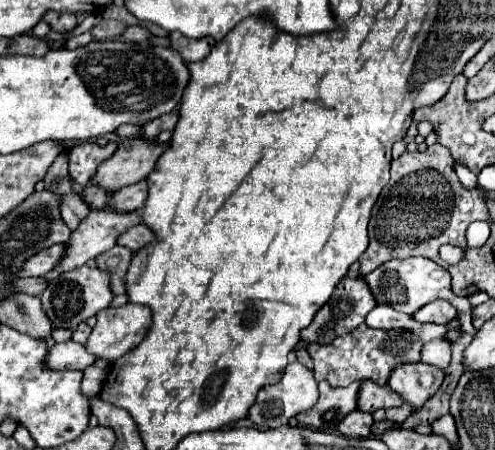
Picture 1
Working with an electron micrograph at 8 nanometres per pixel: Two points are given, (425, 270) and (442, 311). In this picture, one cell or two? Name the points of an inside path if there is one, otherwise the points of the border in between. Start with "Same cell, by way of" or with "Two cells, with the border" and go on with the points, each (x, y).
Two cells, with the border (413, 316), (423, 305), (436, 300), (451, 302), (457, 308), (458, 316)

